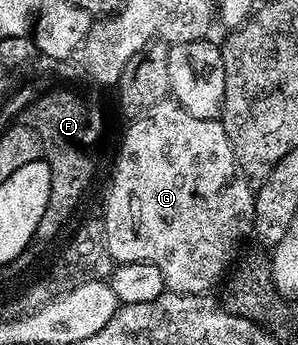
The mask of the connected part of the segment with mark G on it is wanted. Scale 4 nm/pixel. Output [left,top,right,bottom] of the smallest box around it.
[102,99,256,294]

